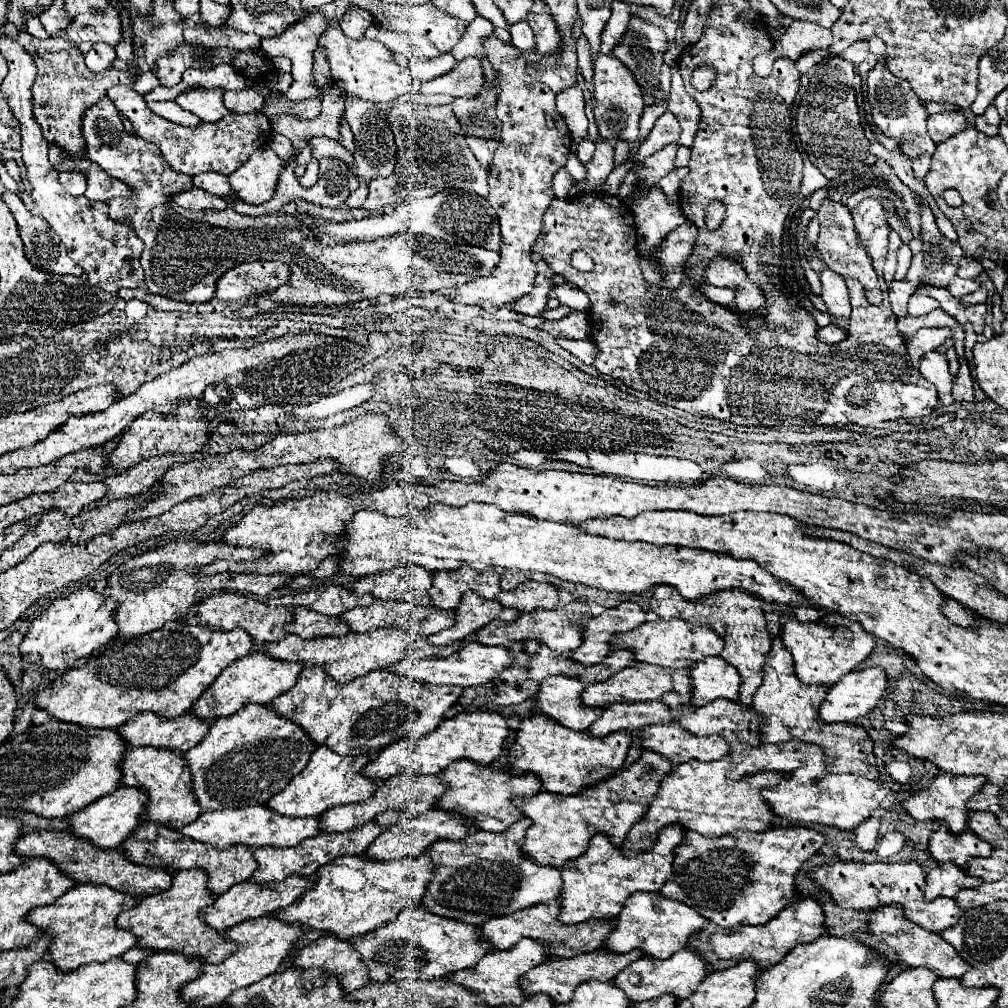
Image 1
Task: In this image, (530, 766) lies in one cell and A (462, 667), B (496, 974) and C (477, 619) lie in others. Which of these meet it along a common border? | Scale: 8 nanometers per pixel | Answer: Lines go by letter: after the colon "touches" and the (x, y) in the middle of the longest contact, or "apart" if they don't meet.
A: apart
B: apart
C: apart

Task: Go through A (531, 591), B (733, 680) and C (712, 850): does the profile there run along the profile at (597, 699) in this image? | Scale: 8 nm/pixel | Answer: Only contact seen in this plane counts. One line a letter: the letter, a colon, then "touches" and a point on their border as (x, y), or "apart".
A: apart
B: touches (689, 685)
C: apart

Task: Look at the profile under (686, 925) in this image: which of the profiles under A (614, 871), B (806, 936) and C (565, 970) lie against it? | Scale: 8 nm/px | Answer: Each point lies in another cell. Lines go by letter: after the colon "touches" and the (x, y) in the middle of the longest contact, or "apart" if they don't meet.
A: touches (632, 894)
B: touches (695, 933)
C: touches (622, 953)

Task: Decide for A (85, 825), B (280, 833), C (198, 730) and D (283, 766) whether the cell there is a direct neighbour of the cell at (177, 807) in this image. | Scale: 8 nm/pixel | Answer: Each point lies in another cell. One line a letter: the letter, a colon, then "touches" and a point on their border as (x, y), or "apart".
A: touches (142, 791)
B: touches (190, 822)
C: touches (156, 748)
D: touches (191, 783)

